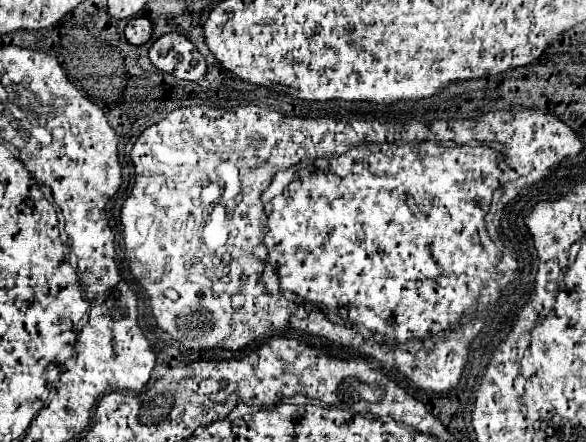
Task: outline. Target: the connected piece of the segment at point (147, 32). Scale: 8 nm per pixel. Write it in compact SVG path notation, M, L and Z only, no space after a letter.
M136 16L126 24L124 32L126 32L126 40L130 44L142 46L152 38L152 20L146 16Z

